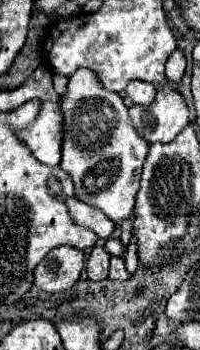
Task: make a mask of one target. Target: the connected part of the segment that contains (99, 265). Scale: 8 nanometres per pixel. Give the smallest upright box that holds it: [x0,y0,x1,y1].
[87,246,111,280]

